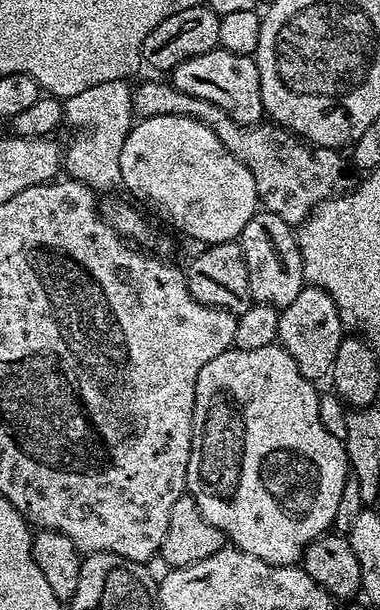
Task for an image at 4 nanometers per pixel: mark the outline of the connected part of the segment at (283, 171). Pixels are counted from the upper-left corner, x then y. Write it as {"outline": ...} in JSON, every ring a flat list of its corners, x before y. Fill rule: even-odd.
{"outline":[[169,80,146,81,133,90,134,111,139,118,156,115,180,115,191,117,207,125,213,133,228,147,248,171,252,171,252,179,256,179,259,206,272,215,280,215,284,223,297,227,314,212,317,205,322,205,330,197,345,193,351,188,352,181,346,178,348,161,336,149,313,146,308,141,273,123,257,125,241,125,224,111,224,107,216,107,208,99,196,99,196,95,188,95,180,91]]}

